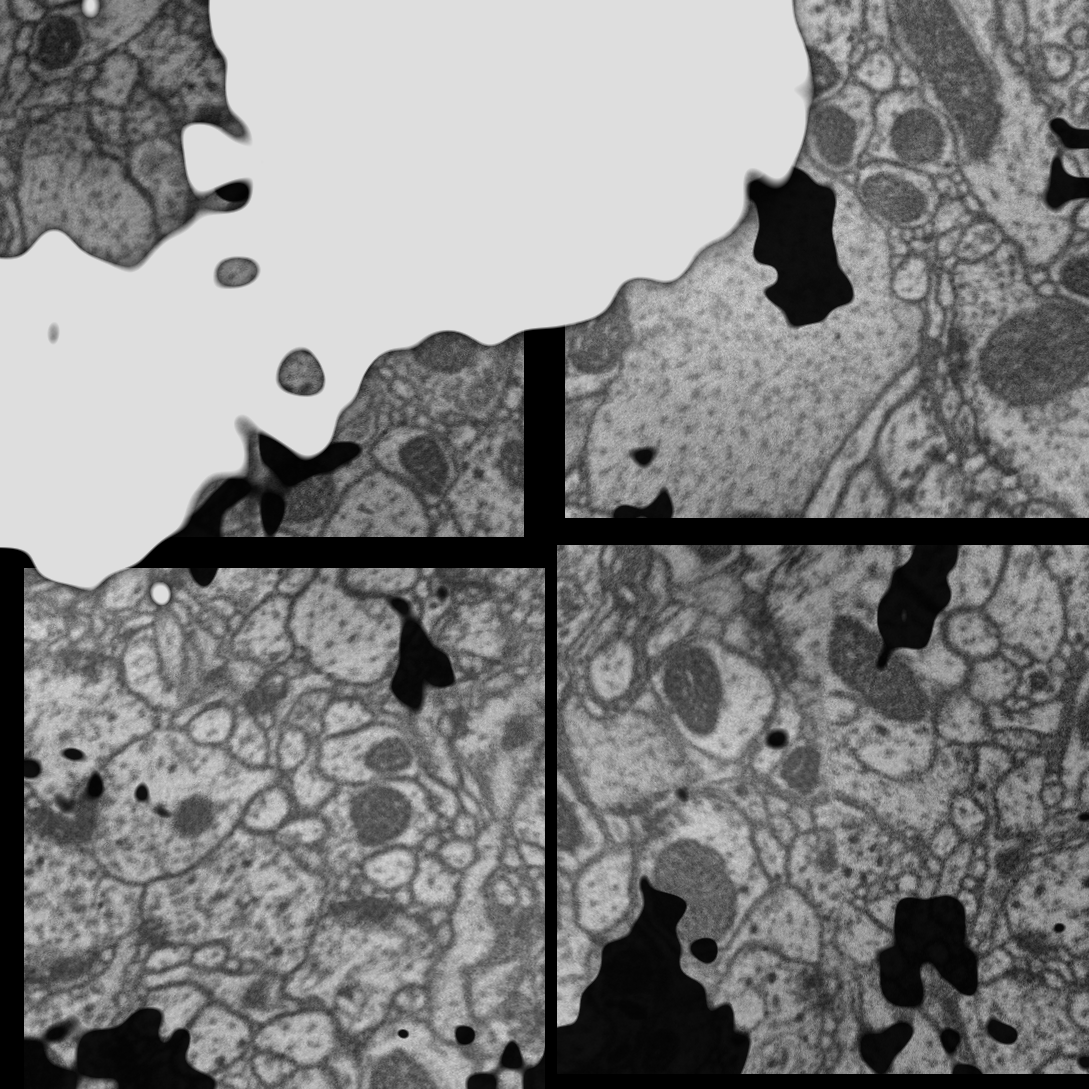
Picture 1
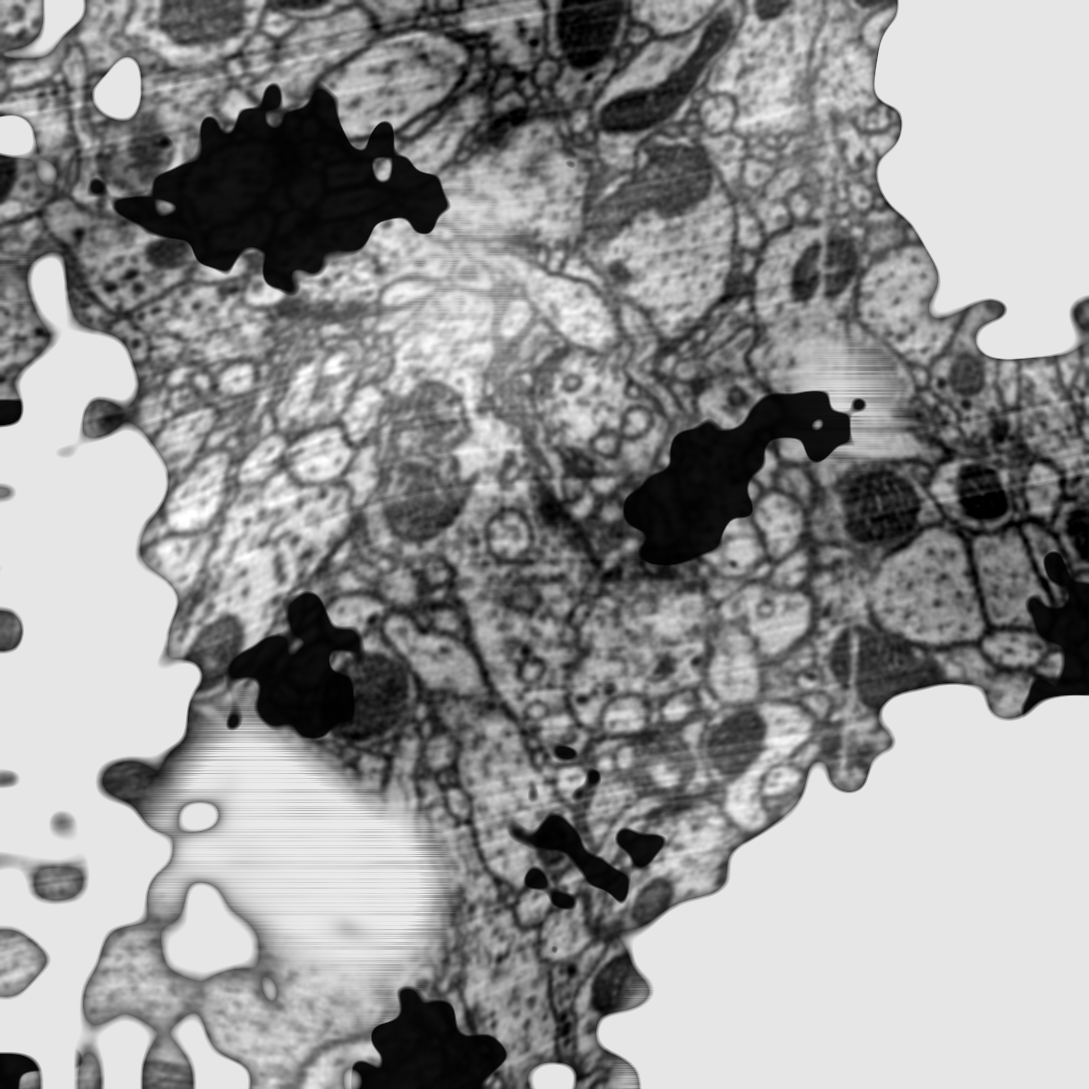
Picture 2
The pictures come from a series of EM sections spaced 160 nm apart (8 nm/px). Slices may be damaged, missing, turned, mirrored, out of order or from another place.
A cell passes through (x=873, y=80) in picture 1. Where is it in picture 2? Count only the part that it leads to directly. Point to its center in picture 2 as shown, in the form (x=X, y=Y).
(x=342, y=618)

